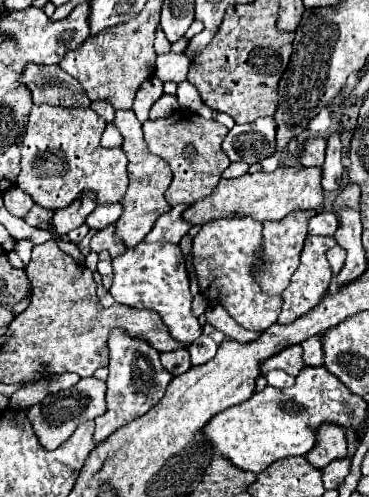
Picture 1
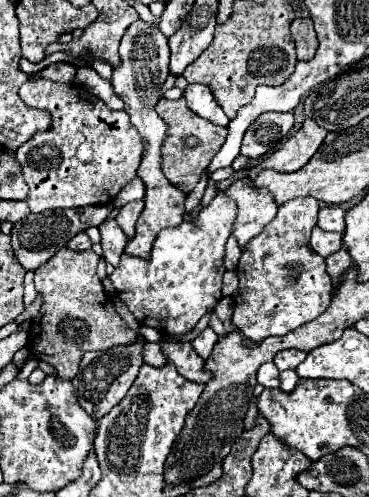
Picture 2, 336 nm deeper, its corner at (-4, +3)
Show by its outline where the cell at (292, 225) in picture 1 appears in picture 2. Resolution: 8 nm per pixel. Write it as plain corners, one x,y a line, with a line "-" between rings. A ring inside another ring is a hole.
294,198
282,204
276,218
270,224
266,224
264,230
258,236
254,236
254,240
250,240
250,244
246,244
246,250
242,250
242,256
236,268
240,286
232,294
232,300
234,300
232,324
246,338
260,342
268,336
284,336
294,328
314,320
328,308
332,300
332,280
326,272
324,258
310,248
310,230
316,226
318,210
320,210
320,204
314,198

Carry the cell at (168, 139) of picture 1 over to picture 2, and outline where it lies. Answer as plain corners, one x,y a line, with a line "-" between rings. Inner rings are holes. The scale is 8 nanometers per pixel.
160,98
160,102
156,104
156,112
168,124
166,140
162,142
162,172
172,184
186,186
188,190
192,190
198,184
204,168
210,164
210,160
216,156
216,152
222,148
228,130
222,126
214,126
208,120
196,116
186,106
184,98
178,98
178,100

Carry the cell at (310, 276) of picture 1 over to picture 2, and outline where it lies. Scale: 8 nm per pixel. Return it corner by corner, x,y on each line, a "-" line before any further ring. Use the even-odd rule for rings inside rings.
316,226
312,230
310,244
312,244
314,252
318,252
324,258
328,258
330,254
334,254
334,252
338,252
342,248
342,234
338,234
338,232
326,232
320,226

